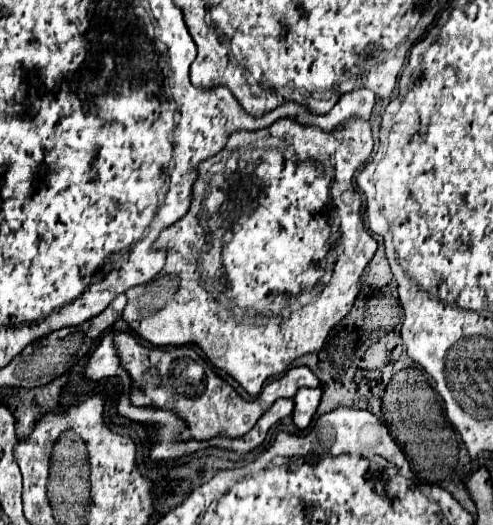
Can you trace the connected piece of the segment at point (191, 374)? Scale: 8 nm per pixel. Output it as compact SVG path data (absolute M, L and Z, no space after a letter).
M122 331L114 335L114 343L118 347L118 355L122 355L122 365L130 371L136 391L132 403L134 405L156 405L162 409L176 411L188 425L182 433L182 439L210 439L214 435L230 435L240 437L254 427L254 423L264 415L266 409L278 397L294 397L300 387L318 387L318 377L306 367L292 367L282 377L270 381L264 387L264 393L254 397L252 401L244 401L234 387L224 381L206 359L202 359L192 347L146 347L138 341L132 331Z

